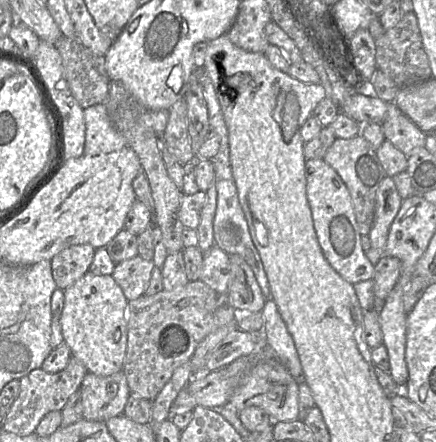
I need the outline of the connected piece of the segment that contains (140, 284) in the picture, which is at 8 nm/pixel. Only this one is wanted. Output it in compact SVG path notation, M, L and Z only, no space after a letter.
M140 256L116 264L112 277L122 289L128 301L144 295L155 265L152 260Z

